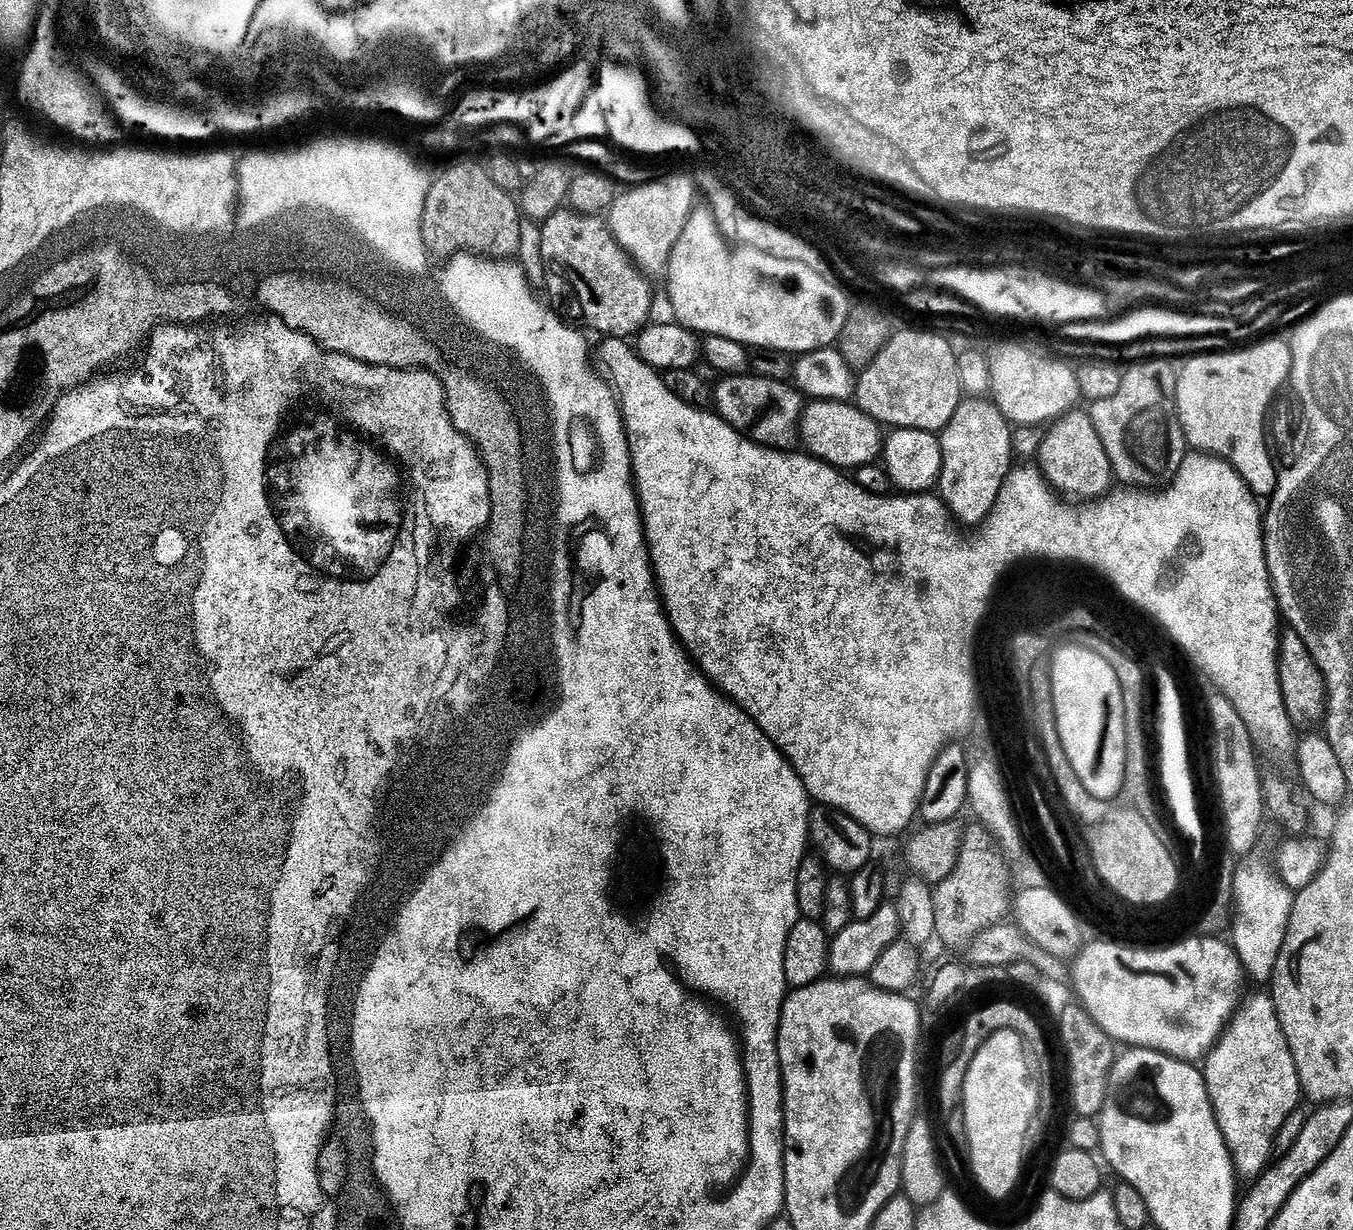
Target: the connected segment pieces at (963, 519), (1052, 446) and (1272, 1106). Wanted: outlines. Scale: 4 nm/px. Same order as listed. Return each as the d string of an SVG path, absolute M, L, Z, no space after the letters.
M981 401L980 410L973 414L956 413L944 431L939 433L943 470L937 484L938 494L953 519L968 528L977 527L987 520L997 504L1005 478L1012 472L1016 462L1012 458L1013 429L1000 408L986 401Z
M1080 411L1065 413L1048 428L1053 427L1040 444L1038 467L1057 493L1068 498L1099 498L1113 487L1112 462L1098 436L1091 411Z
M1264 994L1247 1004L1248 1001L1237 1011L1216 1047L1208 1053L1202 1071L1220 1129L1229 1150L1232 1151L1232 1162L1237 1173L1241 1177L1252 1175L1256 1178L1273 1163L1272 1147L1276 1144L1276 1135L1283 1130L1284 1123L1295 1114L1296 1107L1300 1100L1302 1101L1302 1089L1298 1066L1271 995Z

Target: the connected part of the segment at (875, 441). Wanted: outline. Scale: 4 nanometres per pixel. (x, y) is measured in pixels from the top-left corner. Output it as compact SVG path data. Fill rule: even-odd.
M812 400L811 403L805 407L804 410L804 419L802 421L802 440L803 443L806 445L808 443L807 451L811 453L811 455L815 456L817 460L823 460L826 464L831 464L833 468L839 468L841 470L849 470L848 468L860 468L863 466L863 464L872 464L881 459L884 445L886 443L886 436L883 432L881 425L877 424L875 420L872 419L872 417L868 416L864 413L862 409L860 409L859 406L857 406L855 403L852 402L841 402L839 400Z

